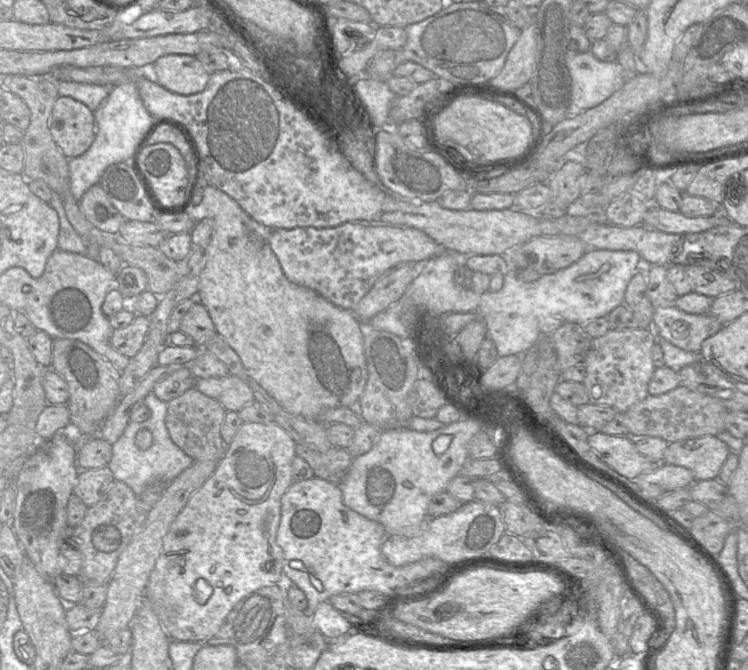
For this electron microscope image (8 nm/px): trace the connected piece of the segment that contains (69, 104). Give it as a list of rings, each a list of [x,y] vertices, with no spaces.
[[[59,96],[50,117],[50,133],[68,160],[79,157],[95,139],[97,125],[94,112],[71,97]]]

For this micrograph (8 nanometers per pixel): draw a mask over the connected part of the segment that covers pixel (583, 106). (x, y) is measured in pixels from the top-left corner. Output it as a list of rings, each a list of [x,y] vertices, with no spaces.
[[[567,49],[565,61],[572,79],[566,118],[598,106],[626,82],[623,68],[617,61],[601,61],[591,51],[579,53]]]

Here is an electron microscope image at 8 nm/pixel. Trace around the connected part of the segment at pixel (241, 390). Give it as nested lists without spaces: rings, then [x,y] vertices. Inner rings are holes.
[[[231,374],[224,377],[196,378],[194,386],[220,402],[226,411],[239,412],[255,400],[248,384]]]

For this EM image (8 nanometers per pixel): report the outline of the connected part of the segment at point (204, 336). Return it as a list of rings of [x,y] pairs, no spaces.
[[[196,301],[183,316],[179,330],[191,336],[195,346],[204,349],[207,342],[217,334],[211,317],[199,301]]]

